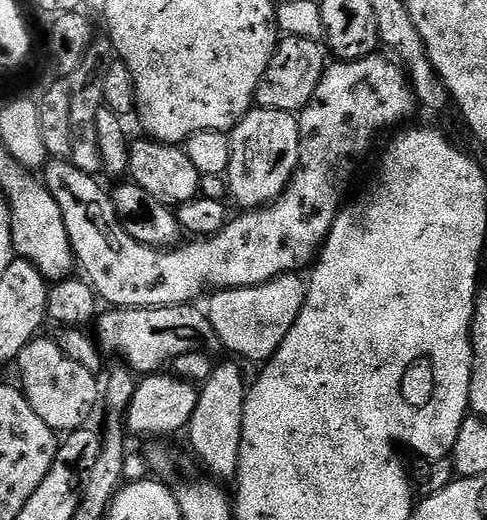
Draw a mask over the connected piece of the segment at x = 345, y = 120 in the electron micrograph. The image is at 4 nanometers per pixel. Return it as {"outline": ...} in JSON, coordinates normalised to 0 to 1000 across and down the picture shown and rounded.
{"outline":[[[782,102],[756,106],[749,113],[719,113],[715,117],[684,117],[669,127],[663,148],[655,156],[655,171],[647,171],[647,187],[639,187],[632,206],[616,215],[610,238],[614,240],[614,263],[618,265],[618,285],[614,287],[614,310],[610,312],[610,331],[598,340],[598,348],[589,356],[589,363],[577,373],[577,381],[552,392],[548,398],[530,398],[526,402],[503,402],[493,410],[480,412],[464,429],[458,442],[448,452],[431,452],[415,458],[411,463],[388,463],[382,475],[374,471],[357,473],[353,479],[324,479],[304,475],[292,467],[281,467],[277,456],[269,456],[269,448],[261,448],[261,440],[253,440],[253,433],[244,425],[244,417],[236,410],[236,394],[232,392],[226,369],[214,367],[203,354],[197,352],[193,338],[166,325],[158,325],[154,317],[142,315],[133,308],[111,304],[107,310],[94,312],[88,323],[88,350],[94,363],[105,371],[105,379],[113,379],[113,387],[121,394],[121,402],[129,410],[129,425],[138,433],[138,456],[150,473],[150,496],[156,512],[166,513],[172,535],[191,550],[193,560],[209,577],[224,581],[226,592],[244,590],[376,590],[405,579],[405,573],[425,562],[437,563],[456,554],[491,554],[491,552],[528,552],[540,550],[544,544],[573,535],[577,529],[616,523],[616,513],[628,517],[645,512],[647,500],[657,492],[661,475],[667,473],[667,460],[680,448],[684,429],[692,421],[696,400],[710,388],[708,365],[717,360],[717,350],[725,344],[725,335],[733,329],[733,312],[756,294],[766,283],[766,265],[780,256],[789,244],[807,244],[813,237],[823,237],[830,229],[840,229],[848,221],[848,212],[858,212],[860,200],[848,185],[848,169],[840,165],[840,146],[834,144],[830,129],[805,112],[793,110]]]}

